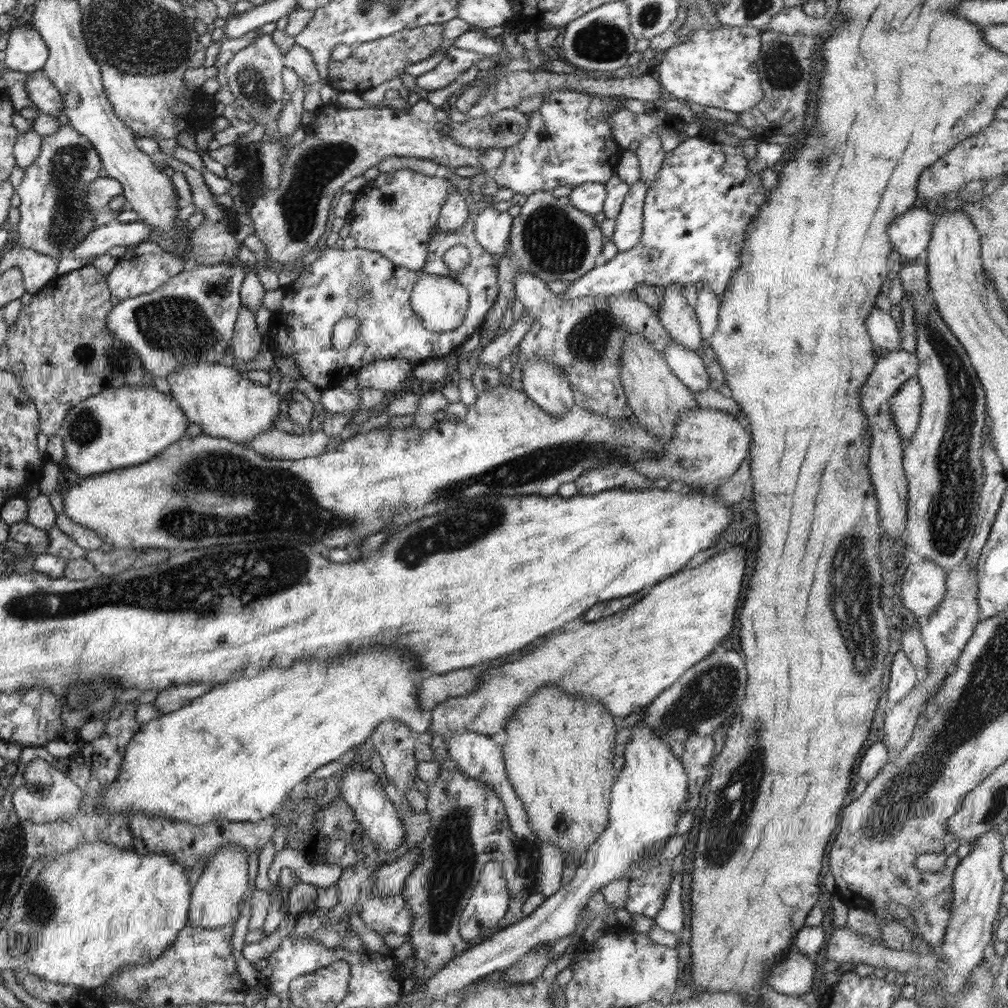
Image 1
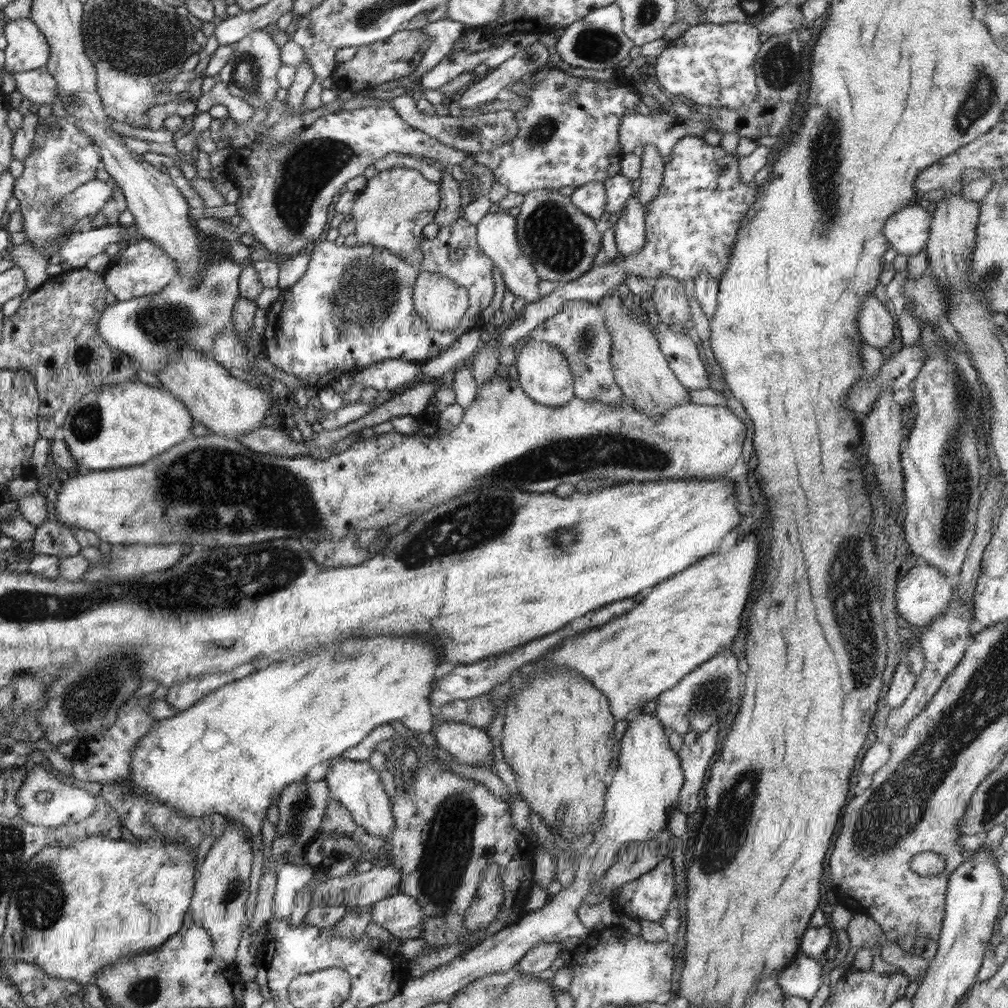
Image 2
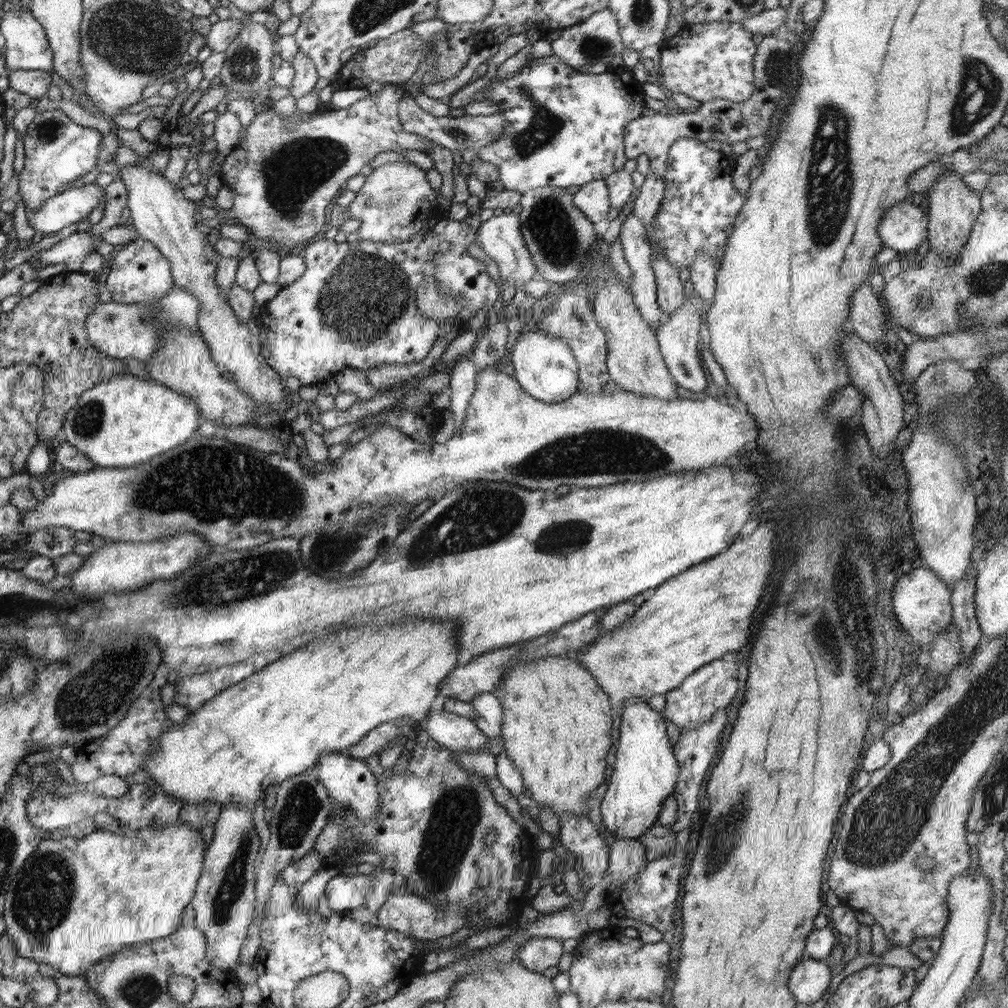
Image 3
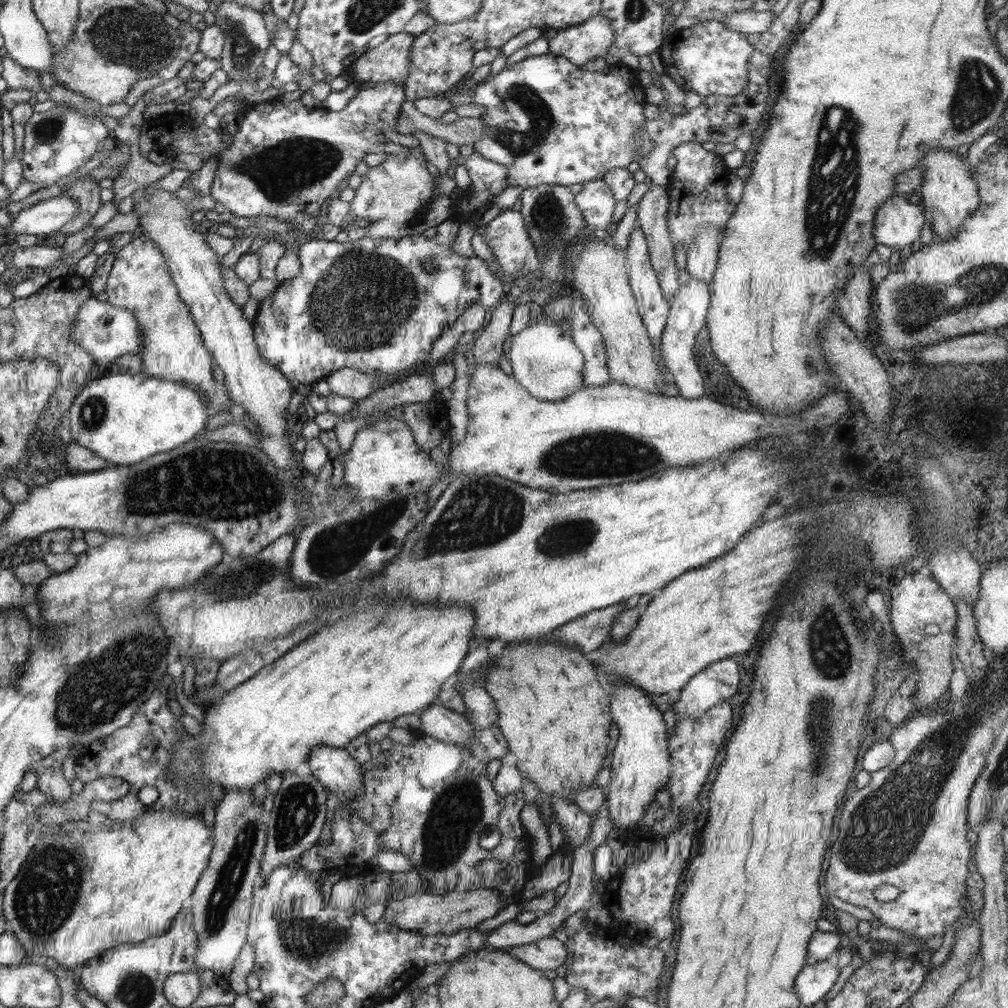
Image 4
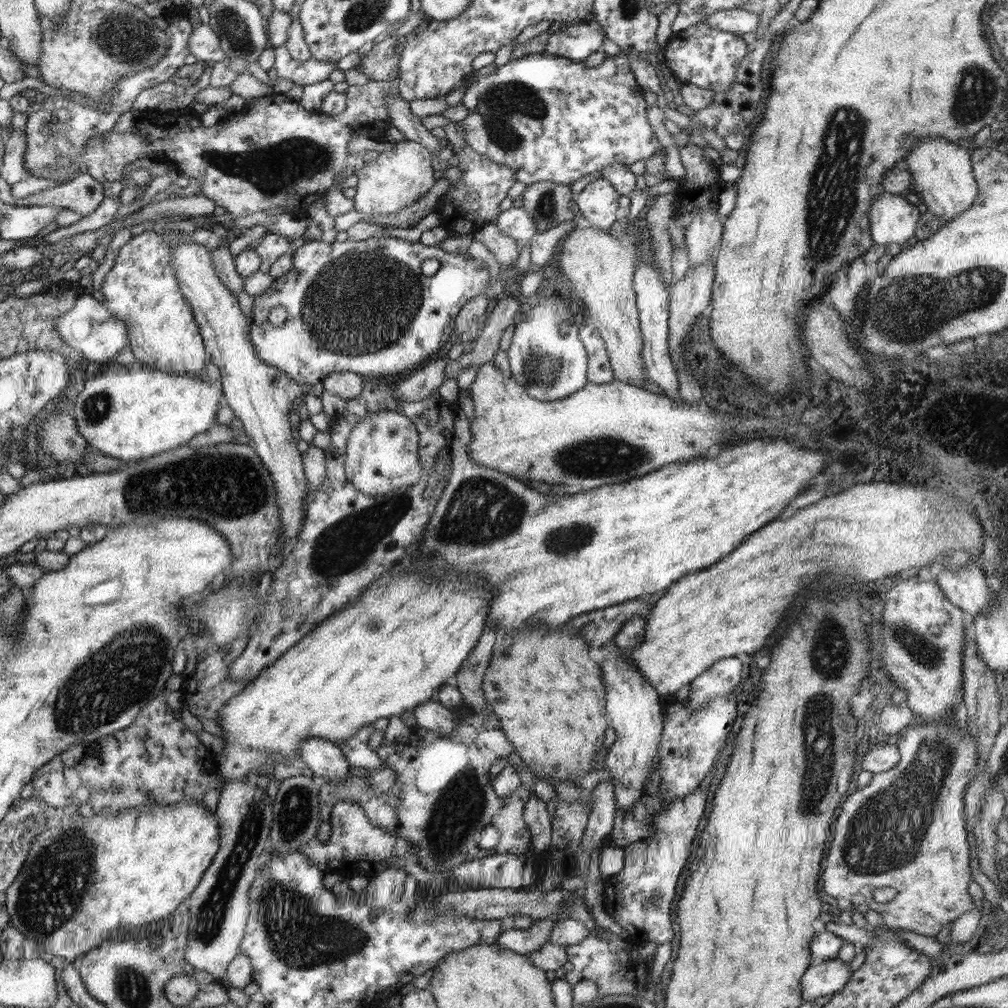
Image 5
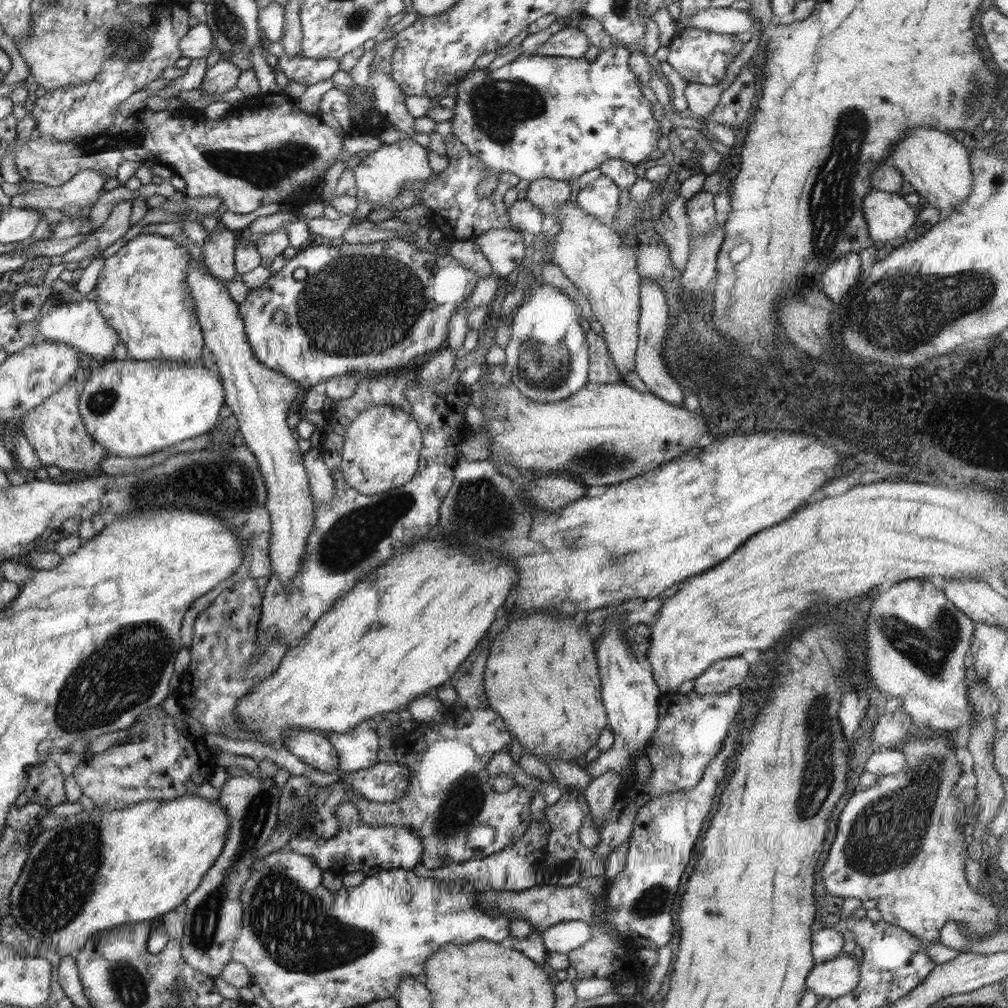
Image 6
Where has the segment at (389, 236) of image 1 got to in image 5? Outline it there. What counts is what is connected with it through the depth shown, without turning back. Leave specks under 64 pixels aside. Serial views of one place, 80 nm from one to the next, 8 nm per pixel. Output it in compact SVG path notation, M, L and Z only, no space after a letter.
M406 139L396 142L393 149L383 151L376 160L366 162L360 171L355 172L359 179L353 198L354 210L362 214L376 215L408 208L434 186L437 181L434 179L436 168L435 157L421 144Z

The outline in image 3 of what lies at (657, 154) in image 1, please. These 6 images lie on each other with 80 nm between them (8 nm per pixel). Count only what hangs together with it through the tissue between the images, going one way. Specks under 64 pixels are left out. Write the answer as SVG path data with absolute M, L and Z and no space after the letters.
M648 172L640 188L636 200L634 200L633 212L644 226L650 230L653 227L657 210L664 198L665 182L662 175Z

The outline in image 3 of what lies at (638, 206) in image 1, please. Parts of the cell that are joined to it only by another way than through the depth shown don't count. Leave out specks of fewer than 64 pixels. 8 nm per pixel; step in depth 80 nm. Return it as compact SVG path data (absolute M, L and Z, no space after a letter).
M629 213L626 216L624 224L621 226L619 237L624 252L624 258L632 270L633 280L630 284L627 284L627 286L629 286L631 290L633 302L638 312L640 312L640 315L642 315L643 320L646 320L646 322L656 330L658 326L664 322L664 313L660 311L657 302L658 298L656 298L656 294L658 294L656 278L651 266L653 250L649 238L647 237L647 231L648 229L644 226L644 223L636 217L634 213Z

